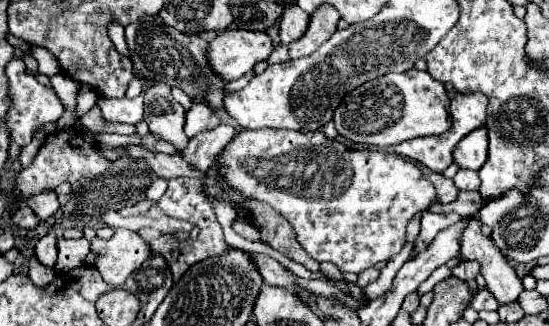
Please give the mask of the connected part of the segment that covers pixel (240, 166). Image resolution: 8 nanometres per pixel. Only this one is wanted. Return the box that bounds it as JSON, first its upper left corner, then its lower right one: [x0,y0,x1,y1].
[214,131,434,273]

